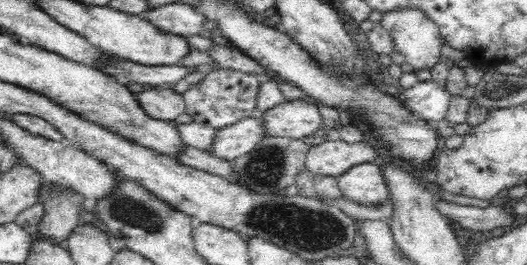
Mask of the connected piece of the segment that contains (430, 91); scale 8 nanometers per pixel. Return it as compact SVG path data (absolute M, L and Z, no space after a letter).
M431 79L419 81L414 87L403 89L405 105L418 117L436 124L445 119L452 97L445 85L441 86Z

